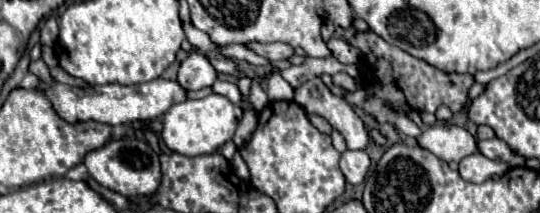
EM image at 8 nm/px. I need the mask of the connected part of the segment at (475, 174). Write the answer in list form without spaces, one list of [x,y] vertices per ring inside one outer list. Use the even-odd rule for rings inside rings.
[[[481,153],[469,155],[469,157],[461,159],[461,163],[459,163],[461,177],[465,181],[471,181],[471,183],[483,183],[489,177],[493,177],[493,175],[505,175],[507,171],[509,171],[509,165],[505,165],[501,161],[487,159]]]

